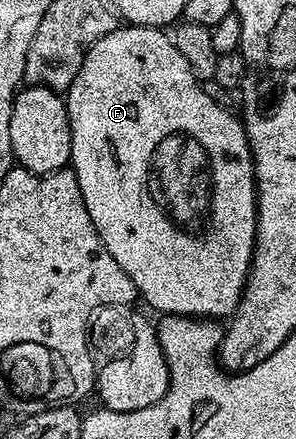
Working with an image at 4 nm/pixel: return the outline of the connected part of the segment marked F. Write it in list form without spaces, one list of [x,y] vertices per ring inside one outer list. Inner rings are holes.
[[[128,24],[114,29],[109,35],[97,39],[81,63],[81,71],[65,94],[67,118],[71,128],[70,168],[77,175],[81,187],[81,199],[85,199],[85,211],[101,235],[101,243],[117,259],[117,267],[129,275],[135,285],[135,292],[144,297],[159,315],[181,315],[200,319],[227,319],[239,306],[243,290],[247,287],[247,275],[251,272],[251,255],[255,251],[255,163],[251,156],[249,139],[243,130],[243,122],[223,105],[218,105],[204,86],[189,71],[189,63],[181,56],[181,51],[171,42],[170,36],[162,28]]]

